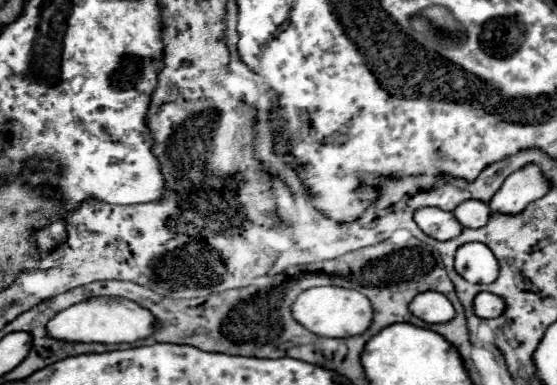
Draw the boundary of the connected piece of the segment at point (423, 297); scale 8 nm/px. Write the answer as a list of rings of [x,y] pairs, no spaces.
[[[425,292],[417,294],[417,298],[411,302],[409,310],[417,314],[417,318],[437,324],[437,322],[449,322],[455,318],[455,308],[449,302],[449,298],[441,292]]]

